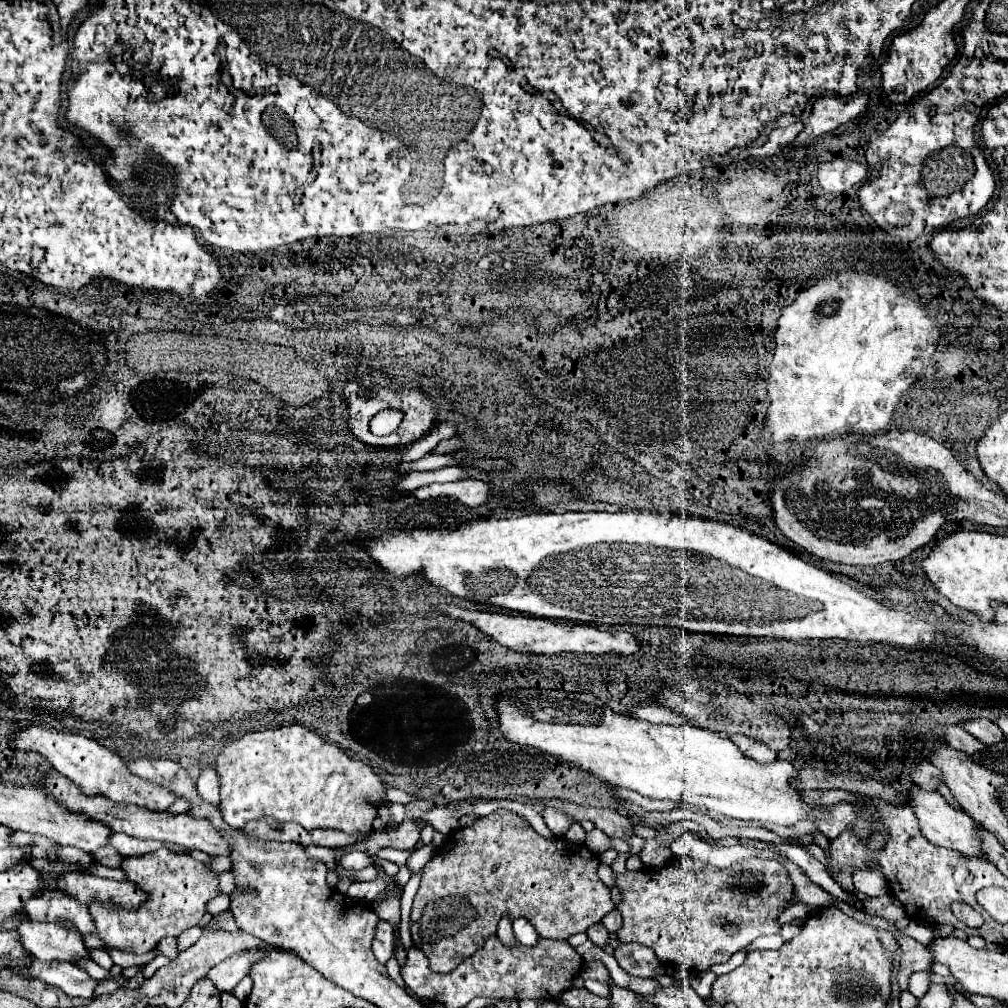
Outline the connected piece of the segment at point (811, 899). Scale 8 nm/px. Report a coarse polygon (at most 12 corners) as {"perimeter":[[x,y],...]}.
{"perimeter":[[793,861],[785,863],[795,897],[807,905],[831,905],[833,895],[811,883]]}

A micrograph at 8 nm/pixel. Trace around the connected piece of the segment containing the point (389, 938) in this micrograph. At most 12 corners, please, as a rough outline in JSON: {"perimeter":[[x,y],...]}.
{"perimeter":[[379,921],[373,953],[389,961],[395,949],[393,927]]}

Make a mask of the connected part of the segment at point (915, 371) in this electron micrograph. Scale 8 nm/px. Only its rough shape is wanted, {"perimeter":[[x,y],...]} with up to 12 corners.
{"perimeter":[[891,279],[783,309],[771,443],[889,425],[941,337]]}

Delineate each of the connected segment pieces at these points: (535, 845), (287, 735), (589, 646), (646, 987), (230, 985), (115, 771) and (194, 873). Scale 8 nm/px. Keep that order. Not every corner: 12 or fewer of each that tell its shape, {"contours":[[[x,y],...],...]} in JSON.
{"contours":[[[499,809],[423,867],[413,943],[449,973],[503,913],[569,939],[599,857]],[[303,725],[247,733],[215,771],[221,815],[391,825],[373,769]],[[443,609],[529,653],[639,651],[629,633],[525,615]],[[629,979],[629,989],[653,995],[659,983],[653,979]],[[241,951],[215,965],[207,979],[233,991],[267,951]],[[29,727],[37,751],[87,795],[165,811],[179,797],[93,739]],[[159,849],[121,869],[151,895],[91,903],[99,937],[135,955],[199,925],[219,875]]]}

